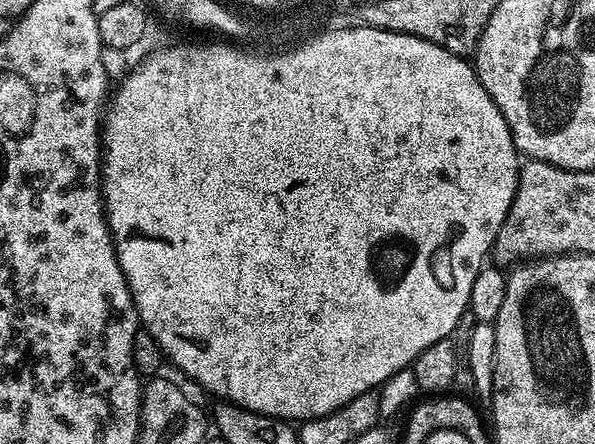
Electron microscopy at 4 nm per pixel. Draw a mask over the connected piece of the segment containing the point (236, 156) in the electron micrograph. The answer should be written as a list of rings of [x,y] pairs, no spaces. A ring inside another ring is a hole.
[[[356,24],[346,33],[331,33],[331,37],[322,37],[315,45],[299,49],[299,53],[290,53],[288,57],[275,57],[271,61],[251,61],[243,54],[242,48],[231,45],[193,45],[194,43],[171,43],[168,49],[159,49],[151,53],[139,66],[132,68],[118,82],[119,90],[112,92],[105,116],[101,121],[101,192],[103,212],[107,219],[107,229],[111,232],[111,242],[115,245],[115,254],[121,271],[127,280],[139,323],[159,344],[159,349],[168,362],[171,361],[191,381],[224,402],[239,405],[254,413],[266,417],[278,417],[288,423],[311,421],[315,417],[324,417],[349,403],[357,395],[378,390],[394,373],[408,368],[425,347],[433,343],[446,341],[459,326],[461,315],[469,309],[469,291],[473,291],[473,279],[481,271],[489,254],[494,250],[497,231],[505,223],[505,215],[513,203],[515,188],[519,182],[521,154],[515,148],[509,127],[489,91],[480,83],[474,68],[464,58],[459,57],[440,45],[429,43],[420,37],[408,33],[394,33],[388,29],[370,29],[367,25]]]

